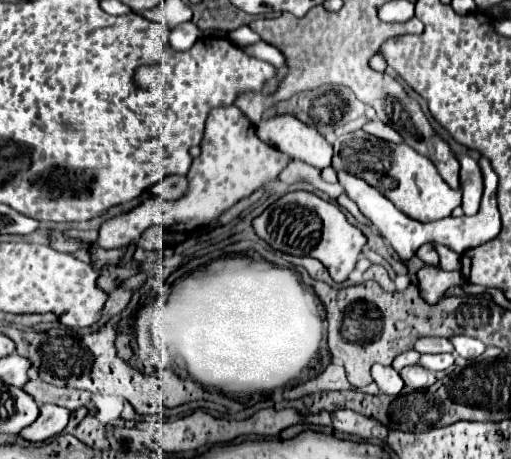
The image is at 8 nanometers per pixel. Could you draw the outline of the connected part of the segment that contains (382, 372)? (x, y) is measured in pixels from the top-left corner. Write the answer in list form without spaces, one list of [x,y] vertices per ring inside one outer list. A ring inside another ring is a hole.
[[[373,365],[371,367],[371,377],[377,383],[379,391],[385,395],[399,395],[403,389],[401,377],[393,367],[383,367],[383,365]]]

